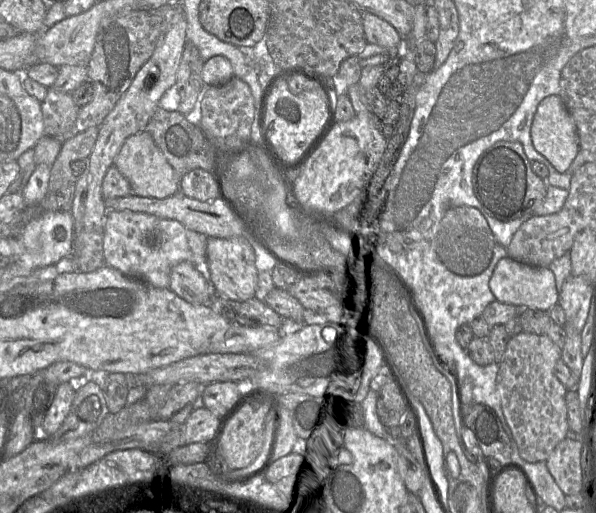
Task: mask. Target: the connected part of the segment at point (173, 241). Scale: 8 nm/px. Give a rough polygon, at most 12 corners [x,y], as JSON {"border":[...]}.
{"border":[[113,209],[105,265],[156,288],[192,263],[210,283],[206,235]]}

